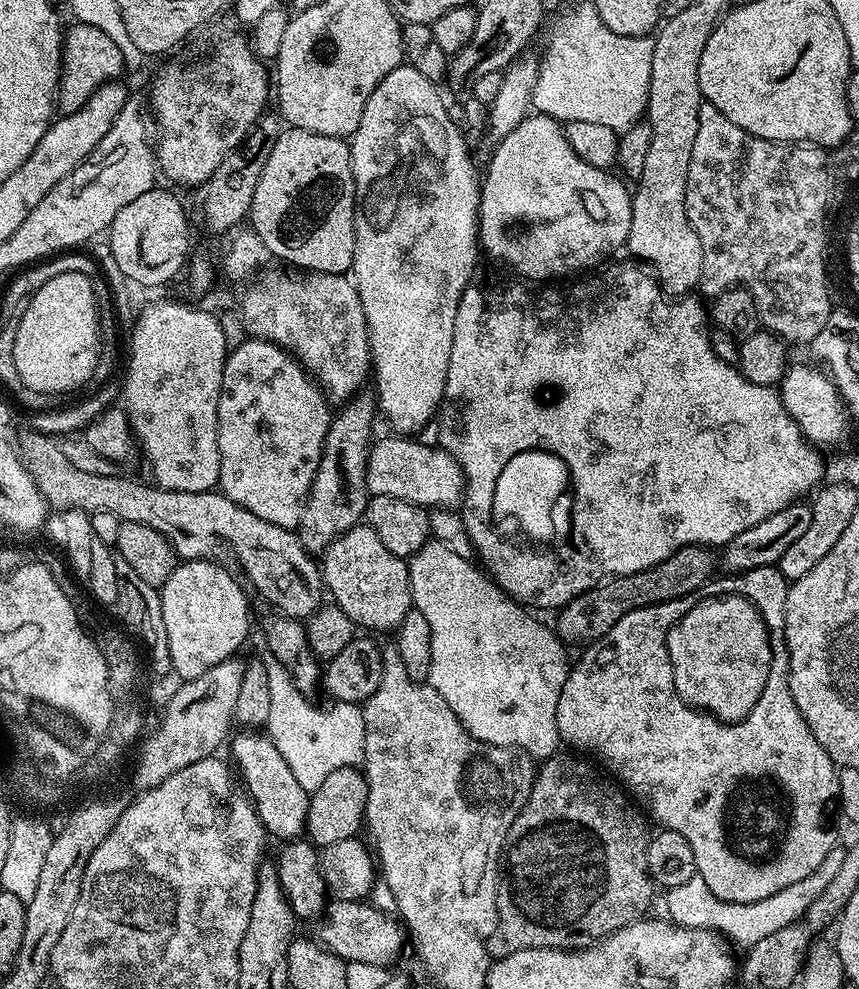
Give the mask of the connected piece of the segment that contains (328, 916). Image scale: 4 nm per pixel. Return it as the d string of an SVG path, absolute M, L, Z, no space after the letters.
M332 900L319 917L320 929L314 936L345 962L374 964L379 968L392 966L399 958L404 944L406 948L406 932L399 919L391 920L388 915L387 911L359 900Z

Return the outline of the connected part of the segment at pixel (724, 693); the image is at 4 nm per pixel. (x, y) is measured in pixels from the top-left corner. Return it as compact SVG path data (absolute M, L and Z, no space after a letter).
M731 594L699 601L667 634L667 650L674 670L675 690L692 708L716 717L721 723L744 720L757 705L772 665L772 636L753 604Z

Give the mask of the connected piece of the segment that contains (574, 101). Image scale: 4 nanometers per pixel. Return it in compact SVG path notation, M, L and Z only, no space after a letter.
M580 8L548 44L540 60L532 108L561 122L594 122L623 134L641 123L648 106L654 39L614 34L595 8Z

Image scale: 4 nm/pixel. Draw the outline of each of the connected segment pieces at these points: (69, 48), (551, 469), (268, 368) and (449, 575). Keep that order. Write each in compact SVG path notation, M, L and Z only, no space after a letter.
M79 22L73 23L73 28L70 27L65 31L64 34L64 46L62 49L62 59L60 62L60 86L58 89L58 108L61 113L65 112L77 112L81 106L89 100L90 97L94 94L94 90L98 90L98 86L103 84L109 84L112 80L120 80L125 75L126 69L124 67L124 59L122 54L118 50L118 46L114 46L114 41L108 37L106 34L102 34L102 30L98 30L98 26L90 26L89 24L81 24Z
M540 448L526 450L522 454L514 454L502 472L498 475L499 484L502 486L502 494L506 496L508 504L500 510L504 510L505 516L520 523L521 528L534 540L542 540L552 532L552 511L556 508L556 499L563 494L564 488L569 487L570 477L568 468L552 452L543 452Z
M244 338L240 345L233 347L228 354L228 360L224 363L224 377L222 378L222 390L218 398L218 450L220 451L220 482L219 491L224 493L230 502L238 502L250 514L258 514L258 518L264 518L266 522L274 522L274 526L282 526L293 530L299 529L302 510L306 510L306 502L310 494L310 486L314 482L314 474L318 474L318 464L322 458L324 439L328 434L328 428L332 425L333 409L328 409L329 397L324 395L324 389L316 383L309 373L304 371L304 365L292 355L286 348L279 344L273 344L271 340L259 338Z
M429 538L407 561L410 586L412 587L412 608L422 613L430 625L432 661L430 662L430 674L427 683L431 684L434 690L438 690L438 694L442 694L442 698L446 698L446 706L450 706L450 710L454 710L454 714L462 722L462 726L474 738L482 742L490 742L494 746L515 748L533 758L547 758L559 749L557 746L560 746L562 742L557 726L557 706L558 698L561 697L562 686L570 671L570 659L568 660L566 654L567 647L551 627L546 628L539 624L534 617L527 616L526 613L528 612L519 603L509 596L505 596L484 572L483 574L480 573L471 564L472 562L467 556L454 554L454 550L450 550L450 546L446 546L435 538Z

